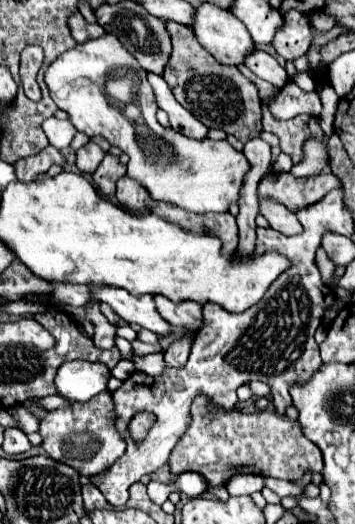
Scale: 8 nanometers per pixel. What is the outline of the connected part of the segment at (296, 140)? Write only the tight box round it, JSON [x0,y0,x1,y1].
[262,101,322,163]

